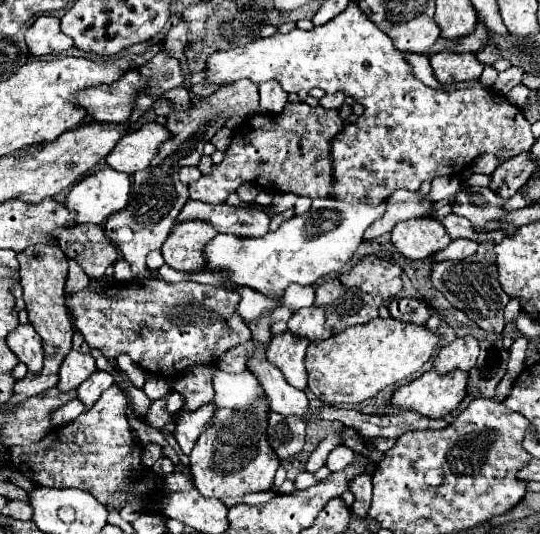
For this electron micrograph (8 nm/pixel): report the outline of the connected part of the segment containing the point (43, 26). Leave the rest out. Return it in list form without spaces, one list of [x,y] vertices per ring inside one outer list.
[[[38,17],[26,31],[26,45],[30,55],[62,55],[72,47],[72,39],[62,33],[60,19],[56,17]]]

